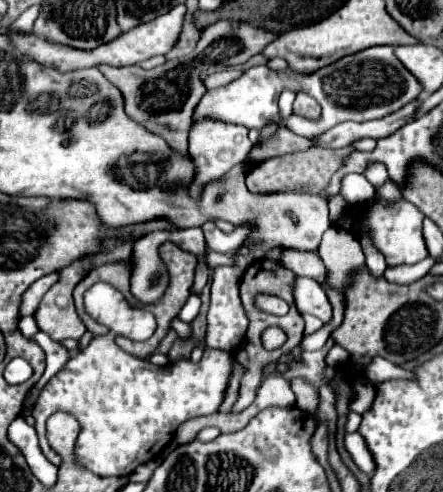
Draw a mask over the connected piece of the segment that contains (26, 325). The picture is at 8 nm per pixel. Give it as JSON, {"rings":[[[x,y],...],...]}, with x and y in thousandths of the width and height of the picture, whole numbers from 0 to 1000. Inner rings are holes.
{"rings":[[[65,640],[65,644],[47,644],[47,652],[43,652],[43,669],[47,669],[47,681],[56,681],[56,685],[70,685],[74,677],[88,673],[84,661],[79,661],[74,640]]]}

